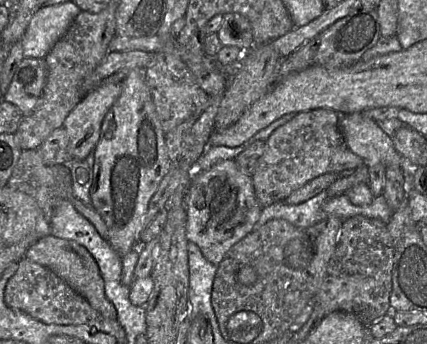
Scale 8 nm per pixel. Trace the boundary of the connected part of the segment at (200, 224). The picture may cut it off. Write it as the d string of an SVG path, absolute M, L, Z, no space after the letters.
M233 159L219 162L206 171L194 171L184 196L184 206L187 213L186 239L196 244L203 256L216 266L233 245L254 229L262 212L255 195L252 176L243 174Z

